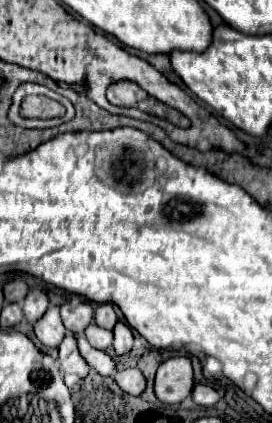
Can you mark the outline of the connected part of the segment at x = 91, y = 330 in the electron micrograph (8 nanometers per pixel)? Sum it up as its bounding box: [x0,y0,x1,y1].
[84,323,112,351]

